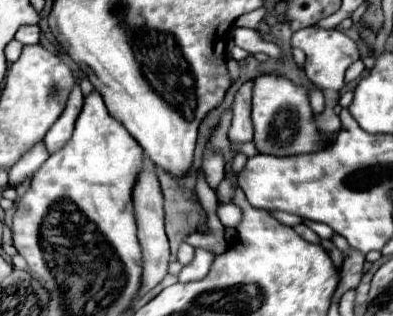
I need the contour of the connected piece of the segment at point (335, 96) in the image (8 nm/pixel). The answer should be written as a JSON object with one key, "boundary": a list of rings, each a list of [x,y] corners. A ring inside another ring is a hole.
{"boundary":[[[305,27],[301,31],[297,31],[291,39],[291,47],[297,47],[305,53],[305,73],[307,77],[323,89],[323,95],[325,95],[325,101],[327,101],[327,107],[321,115],[315,115],[315,123],[319,129],[323,129],[323,133],[335,133],[339,127],[341,127],[341,121],[339,121],[339,115],[335,115],[333,107],[337,105],[339,101],[339,89],[345,85],[343,77],[345,77],[345,71],[351,63],[355,63],[357,59],[360,59],[360,52],[357,51],[357,45],[349,39],[348,36],[337,31],[337,29],[319,29],[319,27]]]}

